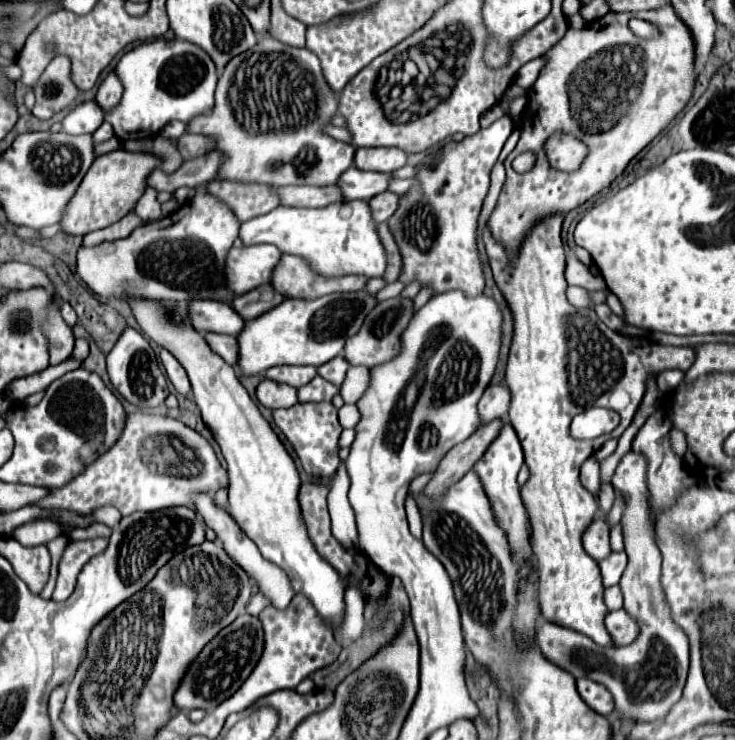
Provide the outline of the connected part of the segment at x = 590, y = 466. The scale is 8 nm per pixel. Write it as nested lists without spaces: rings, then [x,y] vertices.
[[[588,457],[582,465],[582,473],[580,473],[580,481],[582,485],[596,495],[596,491],[600,489],[600,475],[598,475],[598,461],[592,457]]]

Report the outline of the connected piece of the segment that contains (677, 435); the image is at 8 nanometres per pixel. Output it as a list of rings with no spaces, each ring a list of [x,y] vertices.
[[[672,429],[672,431],[670,431],[670,447],[672,447],[672,451],[674,451],[678,457],[682,457],[682,455],[686,453],[684,433],[680,433],[678,429]]]

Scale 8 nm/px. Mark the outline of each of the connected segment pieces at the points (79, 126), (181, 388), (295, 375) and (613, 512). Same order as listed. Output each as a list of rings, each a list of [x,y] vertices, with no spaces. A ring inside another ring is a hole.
[[[84,101],[76,105],[62,121],[62,131],[72,135],[82,133],[94,133],[104,121],[104,111],[100,111],[100,105],[96,101]]]
[[[162,349],[160,351],[160,359],[162,359],[162,363],[164,363],[164,369],[166,369],[166,375],[168,375],[168,379],[172,381],[172,385],[176,387],[176,391],[180,393],[180,395],[184,395],[184,397],[192,397],[192,389],[190,389],[190,381],[188,381],[188,375],[186,375],[186,371],[184,371],[184,367],[176,361],[176,357],[170,353],[170,351],[166,351],[166,349]]]
[[[284,365],[284,367],[272,367],[266,371],[266,379],[272,379],[276,383],[286,383],[296,389],[312,381],[312,377],[316,377],[316,367],[308,367],[308,365],[304,367]]]
[[[615,491],[615,500],[613,508],[610,510],[609,515],[605,517],[605,520],[613,525],[620,521],[624,509],[624,501],[622,495]]]

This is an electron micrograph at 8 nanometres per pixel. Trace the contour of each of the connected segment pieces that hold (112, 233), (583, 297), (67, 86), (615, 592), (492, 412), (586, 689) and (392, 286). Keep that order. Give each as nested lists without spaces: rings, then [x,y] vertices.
[[[132,209],[132,211],[128,213],[128,217],[116,221],[114,225],[84,235],[82,247],[94,247],[94,245],[100,245],[100,243],[106,243],[106,241],[124,239],[124,237],[128,237],[128,235],[130,235],[136,227],[140,227],[140,225],[142,225],[142,219],[140,219],[140,217],[136,215],[136,211]]]
[[[568,285],[566,297],[568,297],[568,301],[570,301],[574,307],[592,307],[592,305],[590,305],[590,299],[588,299],[588,291],[582,289],[582,287]]]
[[[56,55],[46,71],[42,73],[34,95],[36,95],[36,105],[32,113],[38,119],[50,119],[54,113],[70,105],[80,89],[70,79],[70,61],[64,55]]]
[[[618,585],[608,587],[606,593],[604,593],[604,601],[606,601],[606,607],[608,607],[610,611],[622,609],[622,593],[620,593],[620,587],[618,587]]]
[[[498,383],[492,385],[484,391],[480,403],[478,403],[478,413],[480,413],[480,427],[494,421],[494,419],[502,419],[508,415],[508,407],[510,407],[510,393],[508,387]]]
[[[582,677],[582,679],[576,679],[576,685],[578,685],[578,693],[582,695],[582,699],[600,715],[608,717],[612,715],[614,711],[614,701],[612,701],[612,695],[608,693],[608,689],[604,689],[604,685],[588,679],[588,677]]]
[[[394,281],[394,283],[388,283],[382,291],[376,293],[376,301],[384,301],[384,299],[392,299],[392,297],[398,297],[402,293],[404,285],[400,281]]]

